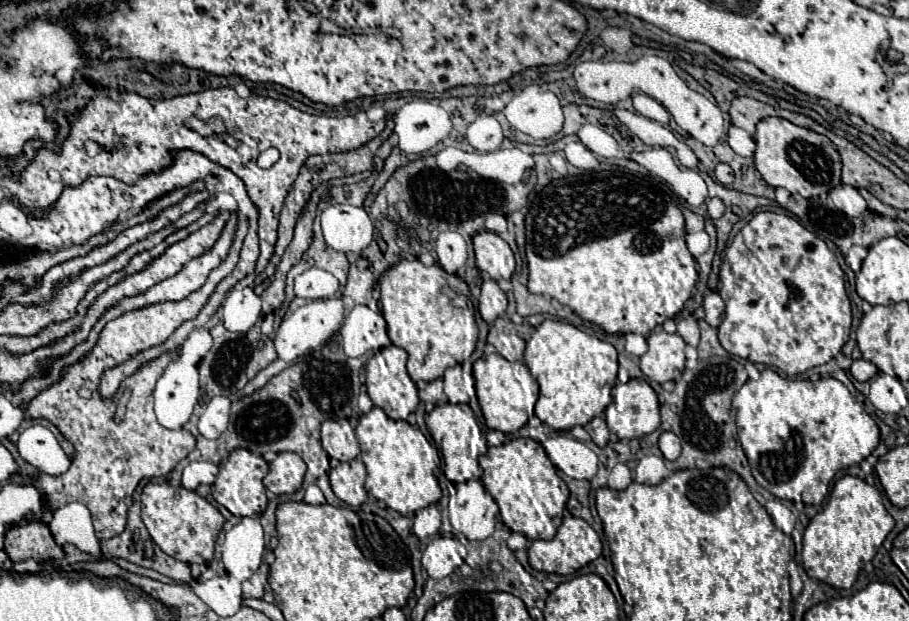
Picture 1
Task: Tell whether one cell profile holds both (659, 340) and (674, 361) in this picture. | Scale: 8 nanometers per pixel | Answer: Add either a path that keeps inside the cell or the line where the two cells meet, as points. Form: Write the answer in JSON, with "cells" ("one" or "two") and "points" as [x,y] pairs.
{"cells":"one","points":[[655,344]]}

